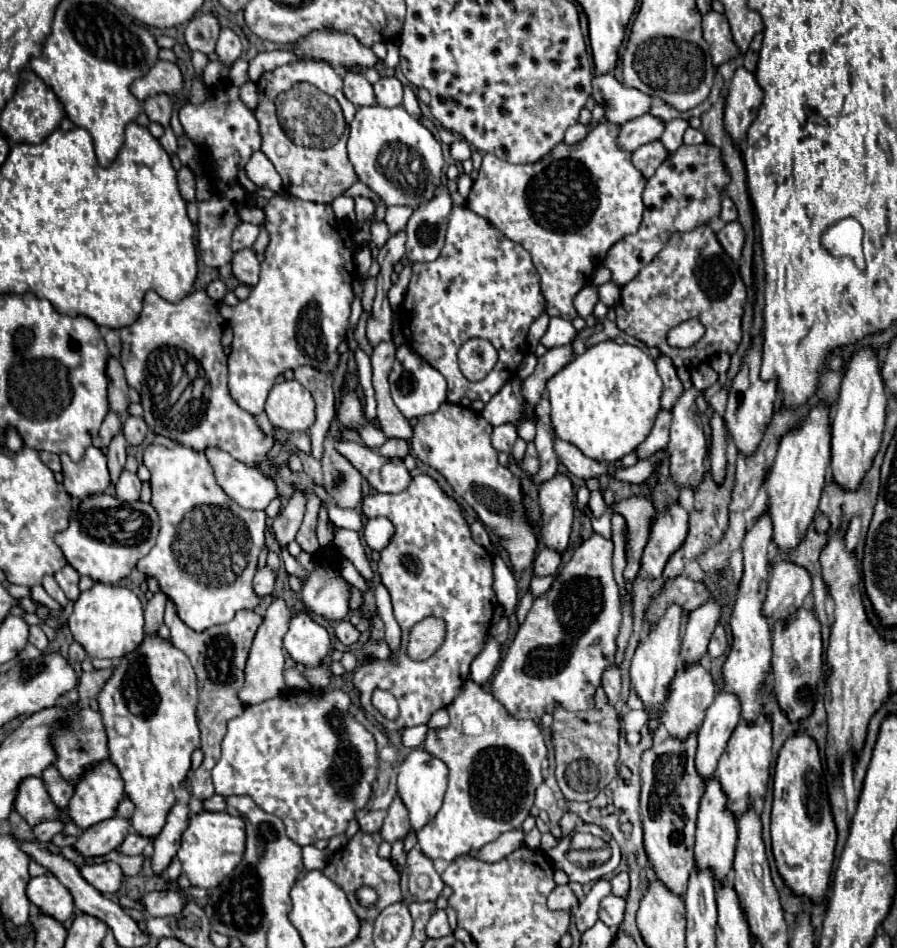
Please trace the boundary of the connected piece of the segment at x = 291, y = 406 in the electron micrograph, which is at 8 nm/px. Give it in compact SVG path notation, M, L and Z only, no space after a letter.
M298 381L276 383L266 399L266 413L274 427L288 433L308 431L314 423L314 399Z

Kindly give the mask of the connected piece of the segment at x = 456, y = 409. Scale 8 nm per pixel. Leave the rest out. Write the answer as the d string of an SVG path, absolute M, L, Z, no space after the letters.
M446 401L446 403L440 405L440 409L436 413L418 417L418 423L414 427L414 435L410 439L410 455L420 459L424 465L436 469L448 481L454 495L458 499L462 499L466 505L470 505L478 513L480 521L498 535L498 539L500 539L498 545L500 545L500 549L504 549L508 553L514 569L524 571L532 565L538 541L532 533L530 523L526 521L526 515L524 515L520 483L506 467L500 467L498 451L490 445L490 433L492 433L492 425L480 413L476 413L468 407L462 407L458 403L448 403Z

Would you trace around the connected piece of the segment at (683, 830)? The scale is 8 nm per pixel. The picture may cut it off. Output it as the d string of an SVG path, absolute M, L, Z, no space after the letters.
M694 731L686 739L670 735L666 741L646 749L640 759L640 813L644 817L644 849L658 879L662 879L664 885L680 897L684 895L688 875L694 867L696 811L700 795L704 793L704 779L694 765L696 747L698 741Z

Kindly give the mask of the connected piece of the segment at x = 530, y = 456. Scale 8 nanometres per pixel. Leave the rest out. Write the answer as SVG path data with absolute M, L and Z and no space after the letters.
M528 443L528 449L526 449L526 455L524 459L518 463L522 471L526 473L536 473L536 467L538 467L538 459L536 459L536 449L534 449L534 443Z

